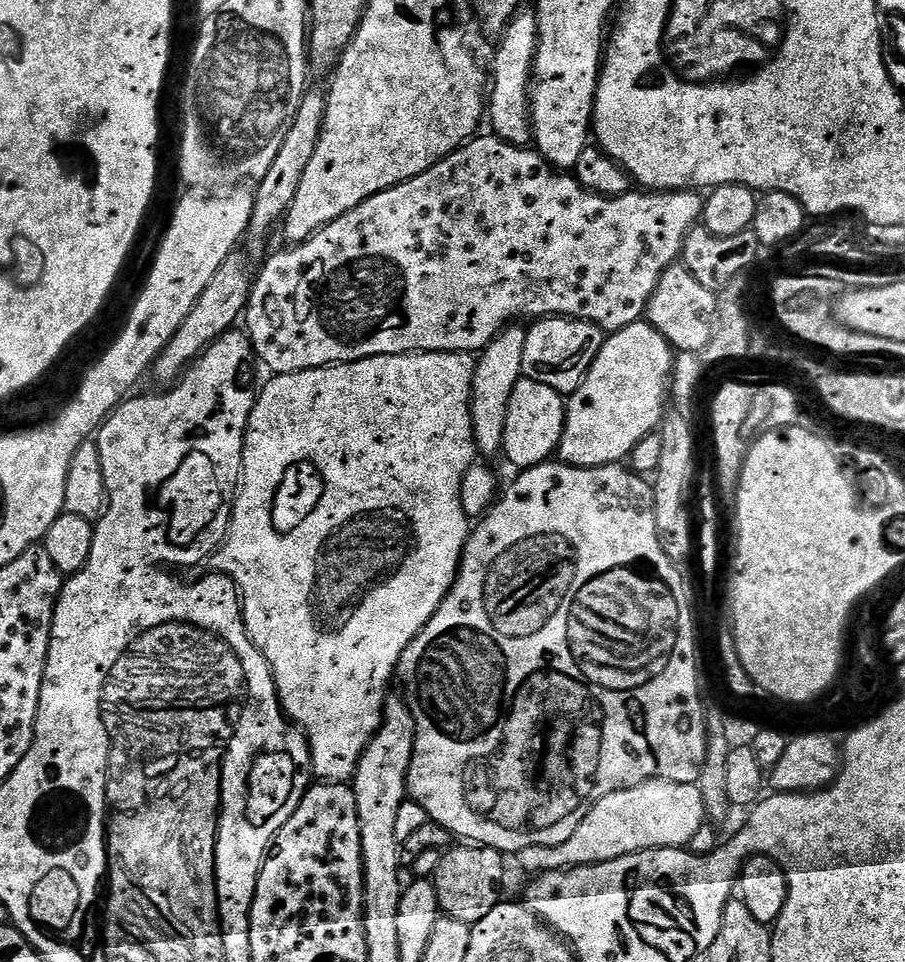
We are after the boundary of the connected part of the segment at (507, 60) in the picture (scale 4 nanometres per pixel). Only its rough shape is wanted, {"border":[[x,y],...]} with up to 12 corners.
{"border":[[521,6],[490,64],[486,120],[508,144],[532,140],[540,28]]}

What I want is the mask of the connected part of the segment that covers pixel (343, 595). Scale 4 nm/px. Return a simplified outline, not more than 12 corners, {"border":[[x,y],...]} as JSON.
{"border":[[476,360],[273,375],[218,552],[348,782],[470,535]]}

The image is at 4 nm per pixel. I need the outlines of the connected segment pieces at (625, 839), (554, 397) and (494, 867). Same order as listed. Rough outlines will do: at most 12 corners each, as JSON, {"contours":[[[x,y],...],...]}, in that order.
{"contours":[[[648,780],[595,804],[533,873],[684,848],[706,823],[696,784]],[[521,378],[506,410],[502,456],[516,470],[549,463],[566,400]],[[452,846],[434,877],[441,913],[477,924],[501,903],[501,853]]]}

